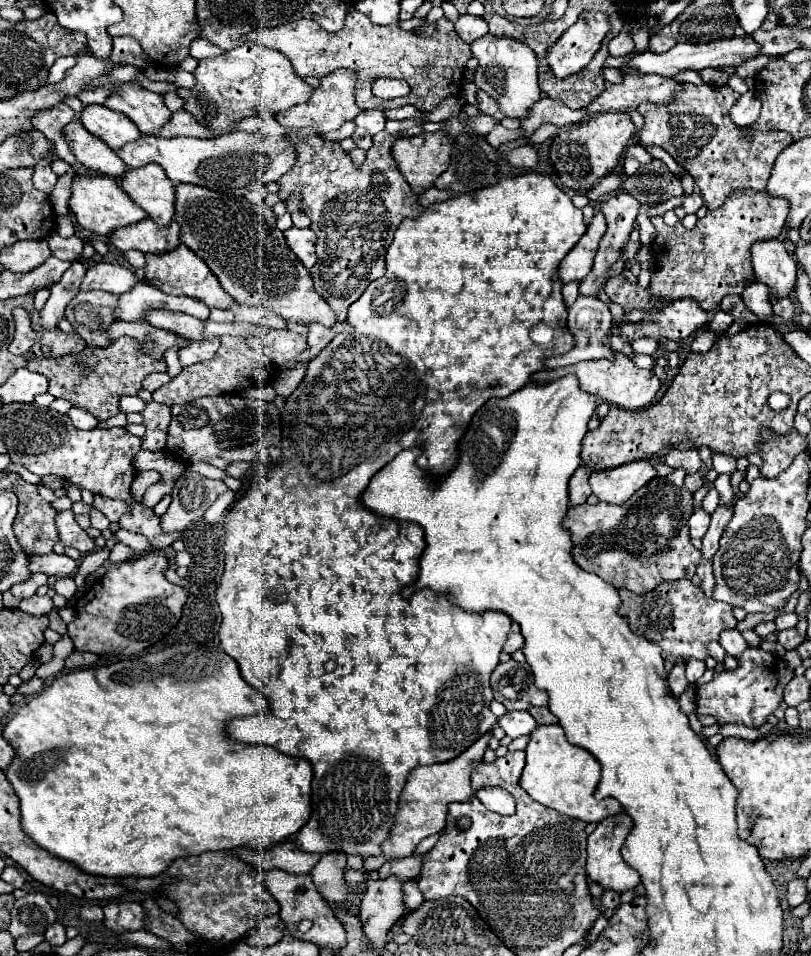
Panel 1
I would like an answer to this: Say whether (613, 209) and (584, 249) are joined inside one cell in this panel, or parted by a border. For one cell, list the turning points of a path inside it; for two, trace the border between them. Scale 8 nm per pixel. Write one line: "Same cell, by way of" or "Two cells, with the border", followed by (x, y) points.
Two cells, with the border (579, 282), (582, 282), (592, 271), (600, 241), (606, 234), (607, 225), (604, 214), (596, 211)

